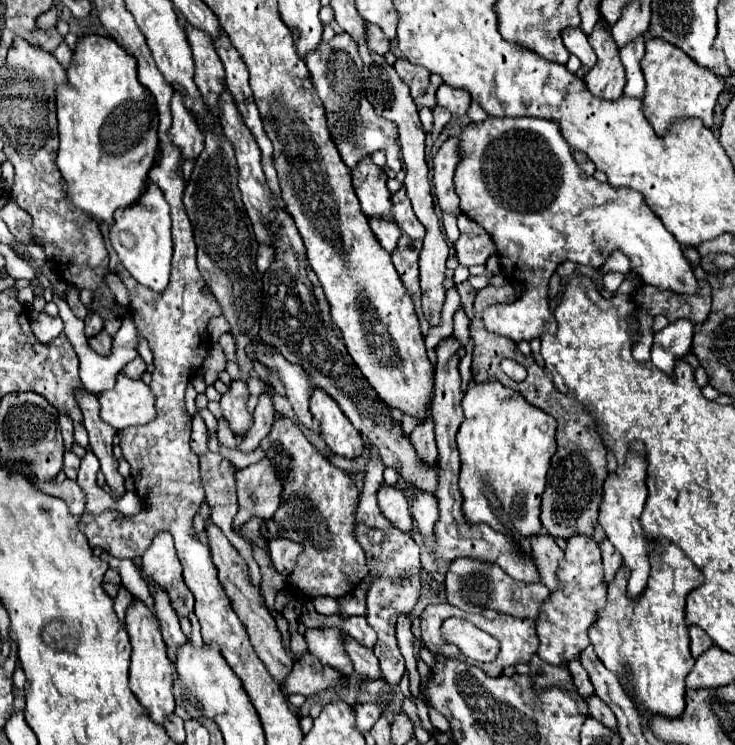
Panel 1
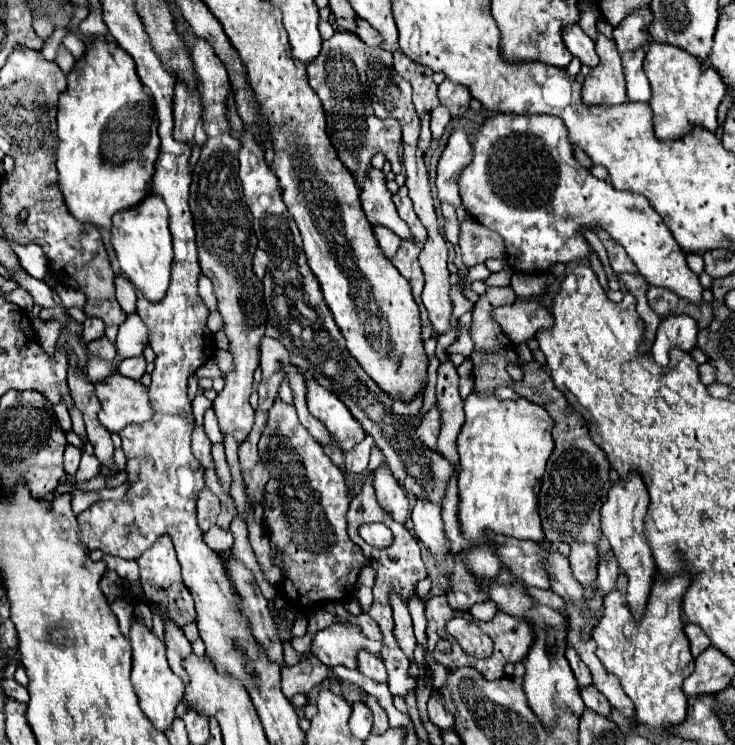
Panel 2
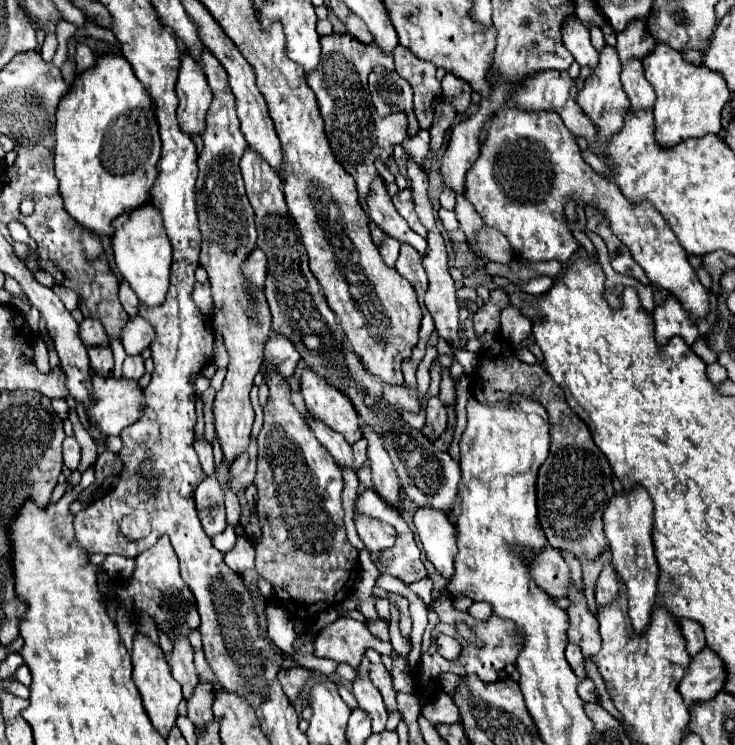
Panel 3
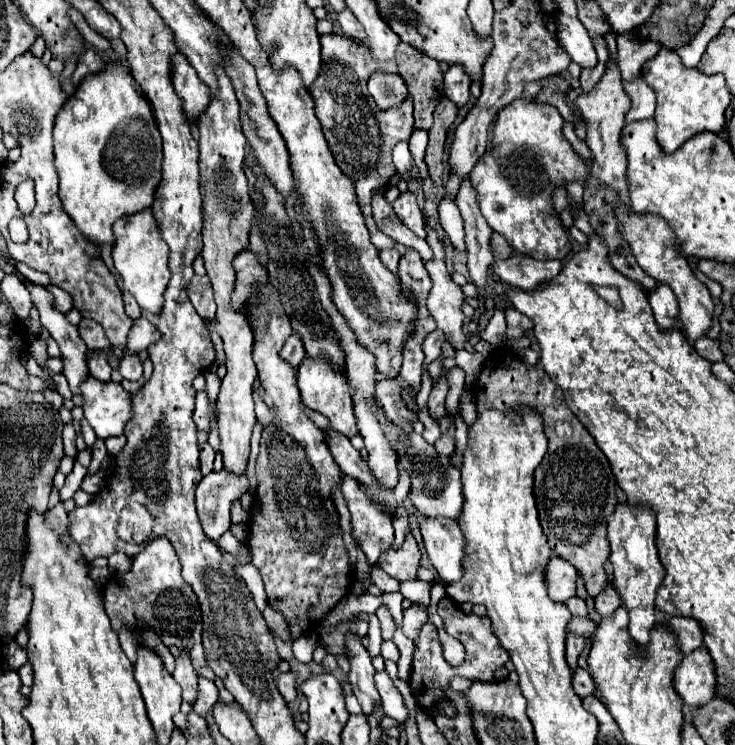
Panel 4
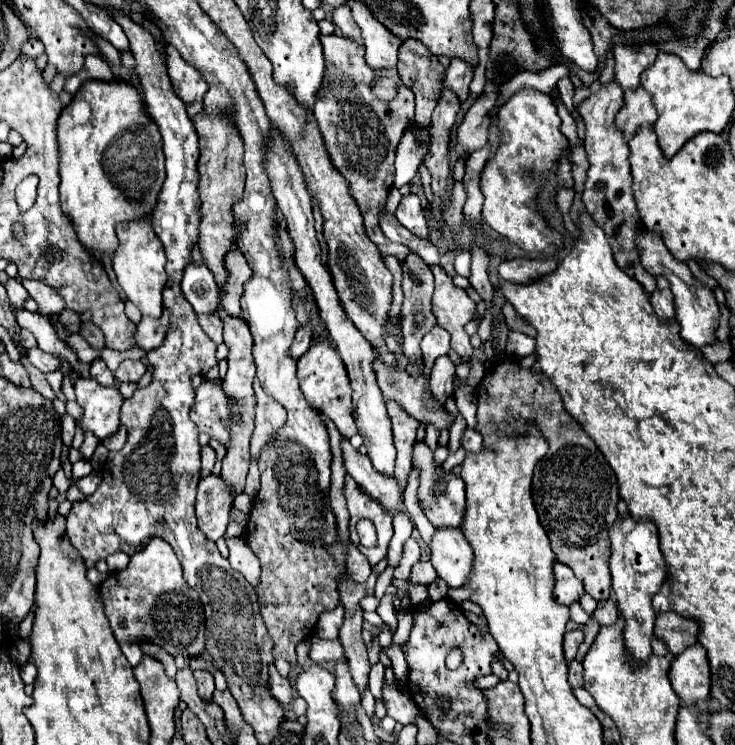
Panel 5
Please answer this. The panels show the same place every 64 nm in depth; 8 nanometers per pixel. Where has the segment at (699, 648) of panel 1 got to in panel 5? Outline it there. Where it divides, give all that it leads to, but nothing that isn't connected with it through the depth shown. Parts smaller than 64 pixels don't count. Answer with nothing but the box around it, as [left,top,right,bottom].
[654,612,698,654]

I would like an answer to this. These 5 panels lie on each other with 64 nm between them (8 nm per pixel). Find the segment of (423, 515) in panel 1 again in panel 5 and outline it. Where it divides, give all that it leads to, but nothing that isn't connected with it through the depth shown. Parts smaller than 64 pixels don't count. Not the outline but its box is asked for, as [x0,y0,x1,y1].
[430,528,472,588]

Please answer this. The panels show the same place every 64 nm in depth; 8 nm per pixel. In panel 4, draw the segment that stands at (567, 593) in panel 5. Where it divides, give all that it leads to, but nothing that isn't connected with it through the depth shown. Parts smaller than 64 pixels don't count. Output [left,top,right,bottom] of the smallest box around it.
[544,556,576,602]

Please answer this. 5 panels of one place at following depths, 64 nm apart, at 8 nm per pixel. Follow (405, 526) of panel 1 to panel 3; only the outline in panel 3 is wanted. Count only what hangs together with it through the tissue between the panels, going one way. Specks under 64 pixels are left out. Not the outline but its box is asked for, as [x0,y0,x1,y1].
[364,426,402,510]

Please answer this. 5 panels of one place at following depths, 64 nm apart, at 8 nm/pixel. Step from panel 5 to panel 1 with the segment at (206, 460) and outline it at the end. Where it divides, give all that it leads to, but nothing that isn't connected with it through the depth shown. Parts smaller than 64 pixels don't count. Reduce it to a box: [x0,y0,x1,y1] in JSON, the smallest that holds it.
[190,414,208,456]

